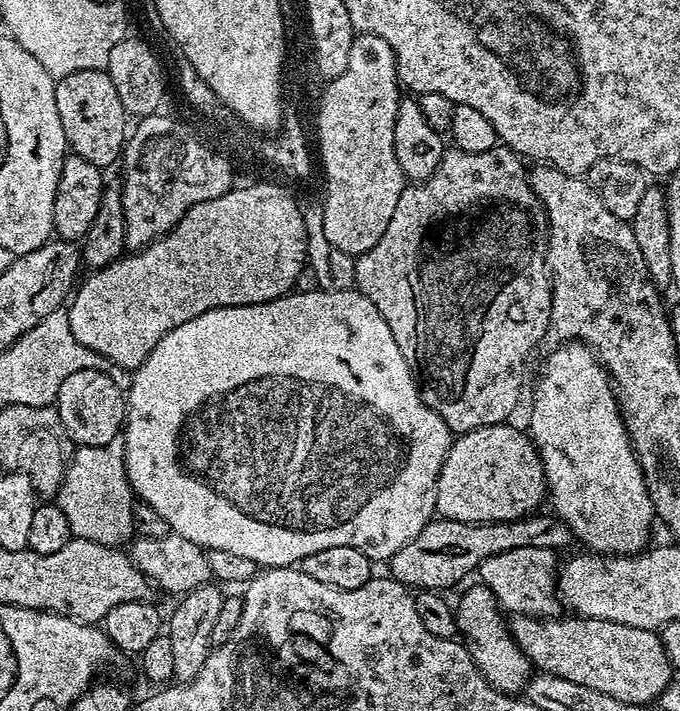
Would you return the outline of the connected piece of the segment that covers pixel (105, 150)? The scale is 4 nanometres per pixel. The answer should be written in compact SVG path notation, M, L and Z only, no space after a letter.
M78 70L57 80L56 101L62 130L68 139L69 149L75 155L86 158L86 162L94 162L94 166L102 170L108 170L115 160L117 163L121 159L126 143L126 113L107 71Z

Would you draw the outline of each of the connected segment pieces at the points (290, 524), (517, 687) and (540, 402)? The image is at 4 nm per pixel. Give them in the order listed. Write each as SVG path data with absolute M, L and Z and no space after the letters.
M358 290L346 292L300 291L293 291L289 295L280 296L277 300L271 300L265 304L247 304L246 306L206 310L206 314L198 314L198 318L190 318L190 322L182 322L182 326L170 330L170 334L166 334L162 338L162 342L158 342L158 346L154 346L154 350L150 350L148 357L131 373L132 385L127 385L126 388L126 419L122 429L122 439L128 481L133 493L143 503L154 506L154 510L158 510L158 514L162 514L162 518L166 518L166 522L169 523L171 531L175 535L186 538L205 550L230 550L230 554L242 554L242 558L250 558L250 562L264 568L287 568L299 565L300 561L306 558L306 554L315 554L317 550L327 550L329 546L354 546L358 550L362 550L362 554L369 556L373 562L380 562L380 560L388 562L391 561L395 552L402 550L402 546L406 546L406 542L413 540L437 515L438 474L442 470L442 462L446 458L446 454L452 449L454 434L448 429L446 422L442 422L442 418L438 414L434 414L434 410L430 410L430 406L426 406L422 402L420 391L416 389L416 380L412 376L412 371L408 369L406 358L402 358L402 350L398 350L398 342L394 342L394 334L390 334L390 326L386 326L382 314L378 314L378 310L374 306L374 302L370 302L370 298L366 298Z
M473 584L473 588L461 594L460 605L457 603L454 608L459 635L490 686L509 694L523 693L534 672L532 661L526 658L524 651L512 639L505 613L496 603L496 596L483 584Z
M564 342L561 345L549 354L544 364L544 373L536 384L532 413L526 425L544 464L544 481L550 504L552 500L556 507L555 515L570 526L573 537L579 543L581 540L589 553L635 556L649 547L648 531L654 525L654 513L642 466L632 448L624 416L620 412L617 389L591 348L579 342Z

